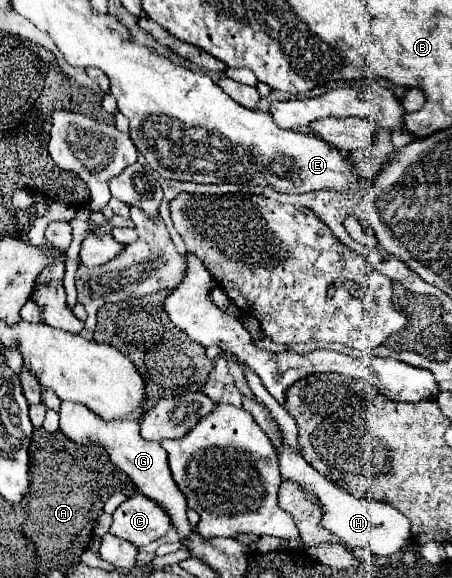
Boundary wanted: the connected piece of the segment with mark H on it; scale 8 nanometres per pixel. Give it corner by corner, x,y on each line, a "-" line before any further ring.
283,441
277,445
277,455
279,455
279,467
283,479
295,479
299,485
303,485
305,489
317,495
321,507
325,509
323,525
329,531
333,531
341,539
341,543
349,547
367,547
378,556
391,556
411,542
411,523
395,507
379,501
355,499
353,495
337,489
331,481
321,479
319,473
311,469
311,465
305,459
301,459
301,455
297,455
295,449
287,447

